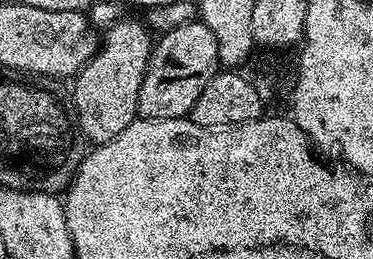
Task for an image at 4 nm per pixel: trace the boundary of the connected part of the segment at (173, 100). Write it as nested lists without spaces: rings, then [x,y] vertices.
[[[193,19],[159,34],[138,91],[137,114],[142,118],[174,119],[191,114],[198,95],[221,68],[218,41],[204,21]]]

